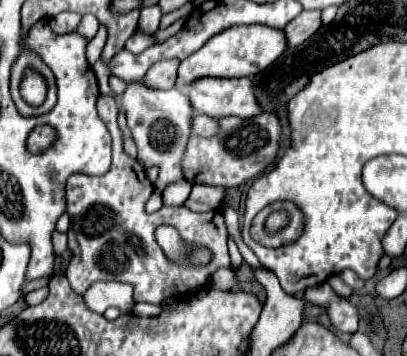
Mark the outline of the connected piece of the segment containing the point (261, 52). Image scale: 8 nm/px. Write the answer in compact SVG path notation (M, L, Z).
M231 25L211 41L207 41L197 53L181 61L177 85L189 85L197 77L249 77L271 65L283 51L285 31L269 29L269 25Z

